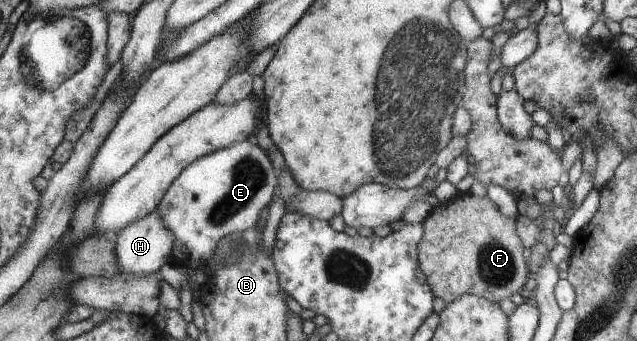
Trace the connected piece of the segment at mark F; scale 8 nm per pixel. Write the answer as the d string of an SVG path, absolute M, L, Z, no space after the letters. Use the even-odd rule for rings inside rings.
M456 192L445 203L433 208L427 220L422 222L422 240L418 244L418 264L426 275L437 298L445 304L457 300L462 294L470 294L486 298L489 302L499 300L513 294L521 288L527 278L527 265L523 244L515 234L515 219L501 216L497 206L486 196L476 198L473 194Z

